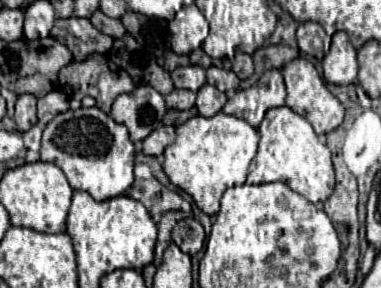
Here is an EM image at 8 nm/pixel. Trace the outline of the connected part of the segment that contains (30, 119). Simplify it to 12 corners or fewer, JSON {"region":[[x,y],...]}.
{"region":[[20,95],[16,125],[24,133],[38,123],[36,97]]}

